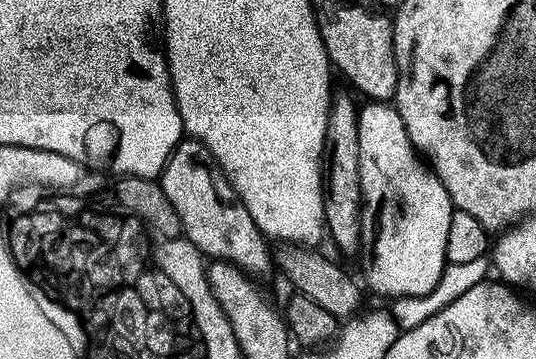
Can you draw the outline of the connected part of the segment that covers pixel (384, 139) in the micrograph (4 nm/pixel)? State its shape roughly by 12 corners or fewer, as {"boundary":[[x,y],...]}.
{"boundary":[[395,106],[360,107],[363,286],[425,295],[452,198]]}

